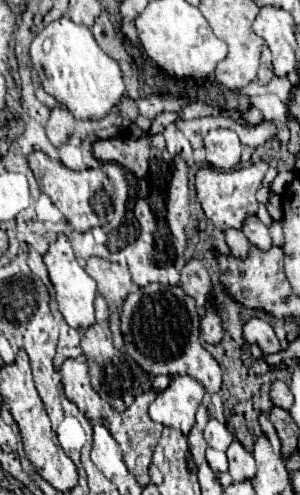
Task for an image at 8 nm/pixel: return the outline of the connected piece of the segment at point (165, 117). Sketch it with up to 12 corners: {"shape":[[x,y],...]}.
{"shape":[[176,112],[162,113],[152,121],[148,133],[162,133],[166,126],[180,119]]}

